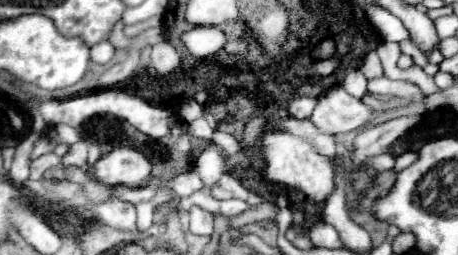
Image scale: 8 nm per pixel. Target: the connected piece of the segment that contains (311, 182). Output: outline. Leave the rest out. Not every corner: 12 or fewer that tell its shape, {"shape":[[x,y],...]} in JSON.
{"shape":[[265,132],[267,180],[315,202],[331,194],[333,164],[307,140]]}

